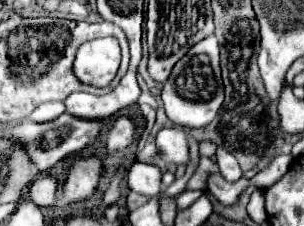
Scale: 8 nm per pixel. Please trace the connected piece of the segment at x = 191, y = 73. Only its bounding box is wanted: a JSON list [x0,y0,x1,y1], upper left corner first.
[162,41,224,127]

